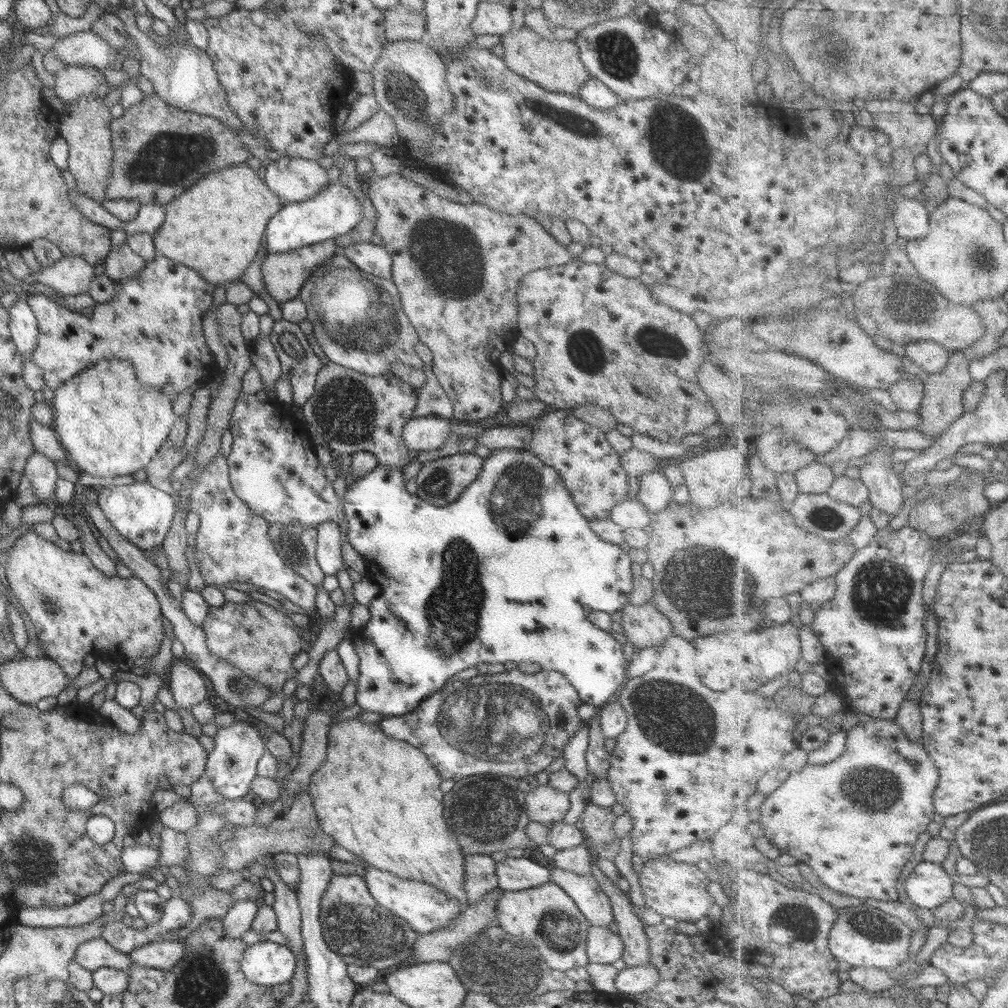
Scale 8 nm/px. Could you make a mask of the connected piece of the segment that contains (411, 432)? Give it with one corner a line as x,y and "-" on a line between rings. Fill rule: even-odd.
433,416
412,417
402,431
409,450
418,452
437,449
450,435
450,419

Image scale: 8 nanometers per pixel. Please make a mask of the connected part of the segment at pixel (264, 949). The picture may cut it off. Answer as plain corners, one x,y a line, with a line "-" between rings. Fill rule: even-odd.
258,941
253,945
247,945
240,968
250,982
272,987
289,982
296,963
294,953
286,945

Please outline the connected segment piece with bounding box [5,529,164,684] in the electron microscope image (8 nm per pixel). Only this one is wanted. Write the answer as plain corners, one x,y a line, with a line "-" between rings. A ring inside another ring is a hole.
34,529
18,537
7,553
6,580
30,617
46,657
60,665
70,684
82,671
86,655
91,655
94,650
98,654
112,656
119,653
133,660
152,657
159,652
164,639
160,603
154,592
138,577
108,576
96,568
84,553
63,550
52,541
43,539

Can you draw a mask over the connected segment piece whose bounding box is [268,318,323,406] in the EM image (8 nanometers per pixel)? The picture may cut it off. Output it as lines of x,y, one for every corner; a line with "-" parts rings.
283,318
274,323
271,332
268,337
282,360
282,372
292,385
293,405
301,406
314,395
322,360
314,353
298,324

